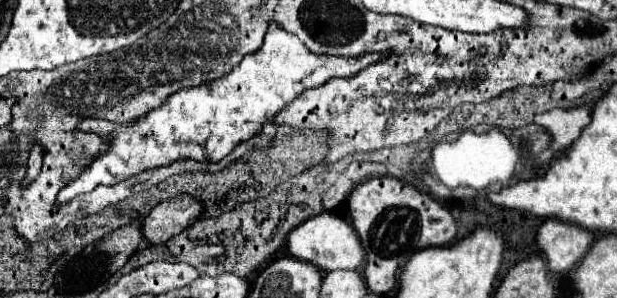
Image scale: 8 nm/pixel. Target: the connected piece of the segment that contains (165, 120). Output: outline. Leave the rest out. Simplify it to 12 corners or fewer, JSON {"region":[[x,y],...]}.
{"region":[[271,22],[227,76],[131,126],[105,152],[57,204],[185,158],[219,162],[301,92],[389,52],[315,54]]}

